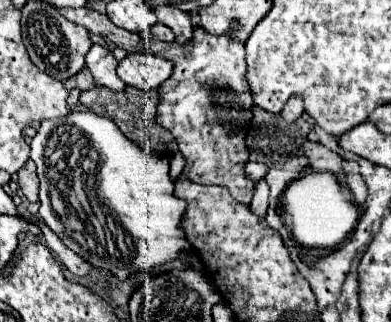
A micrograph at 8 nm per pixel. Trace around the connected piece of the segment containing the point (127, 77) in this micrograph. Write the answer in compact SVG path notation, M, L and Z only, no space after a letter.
M130 52L118 64L118 76L128 84L144 90L154 90L162 86L172 76L172 62L162 56L152 56L144 52Z

